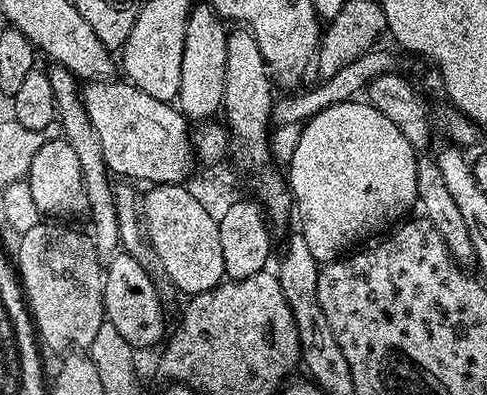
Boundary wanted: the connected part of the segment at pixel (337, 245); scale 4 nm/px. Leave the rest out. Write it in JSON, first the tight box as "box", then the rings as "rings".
{"box":[286,102,417,265],"rings":[[[358,102],[330,105],[308,120],[301,130],[293,160],[286,165],[286,183],[295,211],[296,208],[300,211],[299,235],[303,236],[310,254],[314,254],[321,265],[330,264],[341,254],[355,249],[359,245],[356,243],[366,239],[371,232],[383,233],[401,218],[407,217],[411,213],[408,211],[412,204],[414,208],[417,203],[417,149],[406,142],[402,130],[398,130],[398,126],[394,126],[394,122],[386,118],[386,114],[367,102],[356,103]]]}

